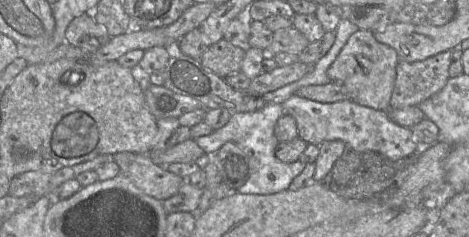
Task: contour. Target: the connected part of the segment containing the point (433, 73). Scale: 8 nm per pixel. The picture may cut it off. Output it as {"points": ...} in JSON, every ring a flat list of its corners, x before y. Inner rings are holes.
{"points":[[444,51,423,61,399,60,391,96,391,109,418,106,440,92,449,80,452,51]]}

